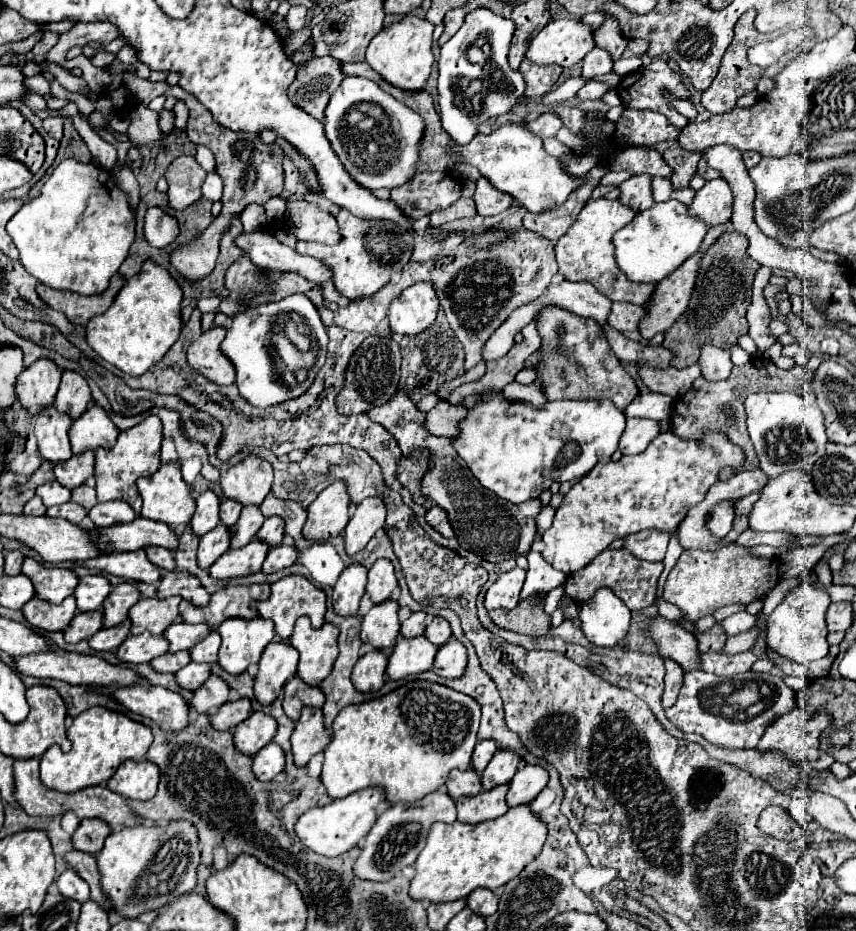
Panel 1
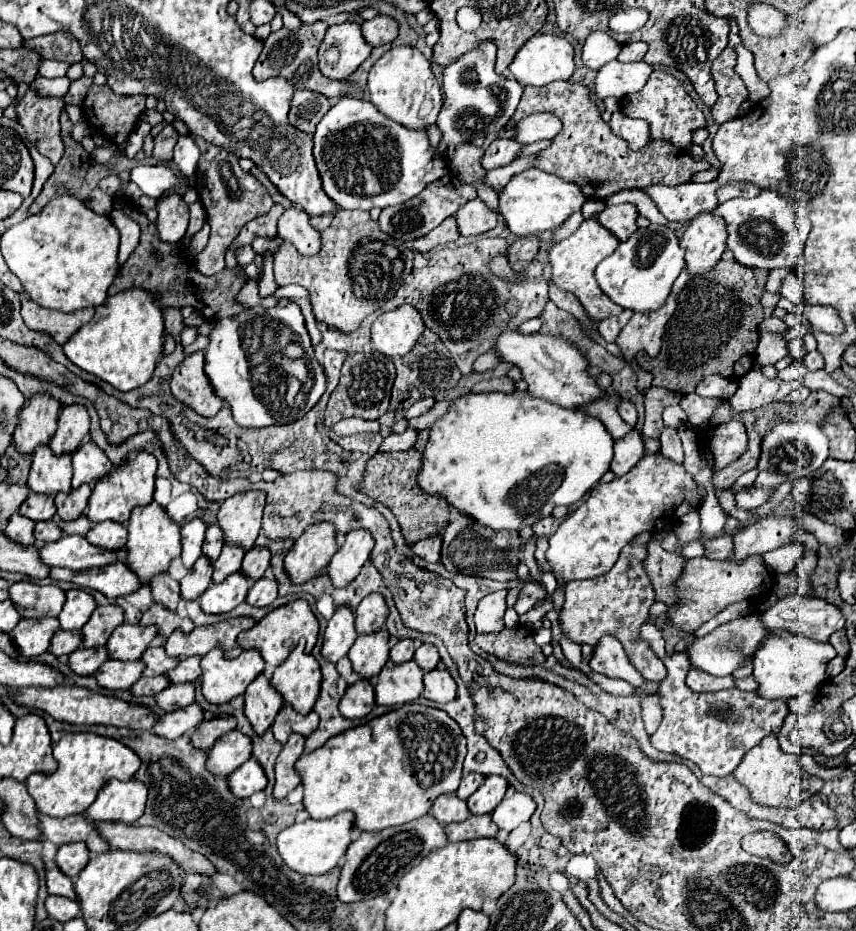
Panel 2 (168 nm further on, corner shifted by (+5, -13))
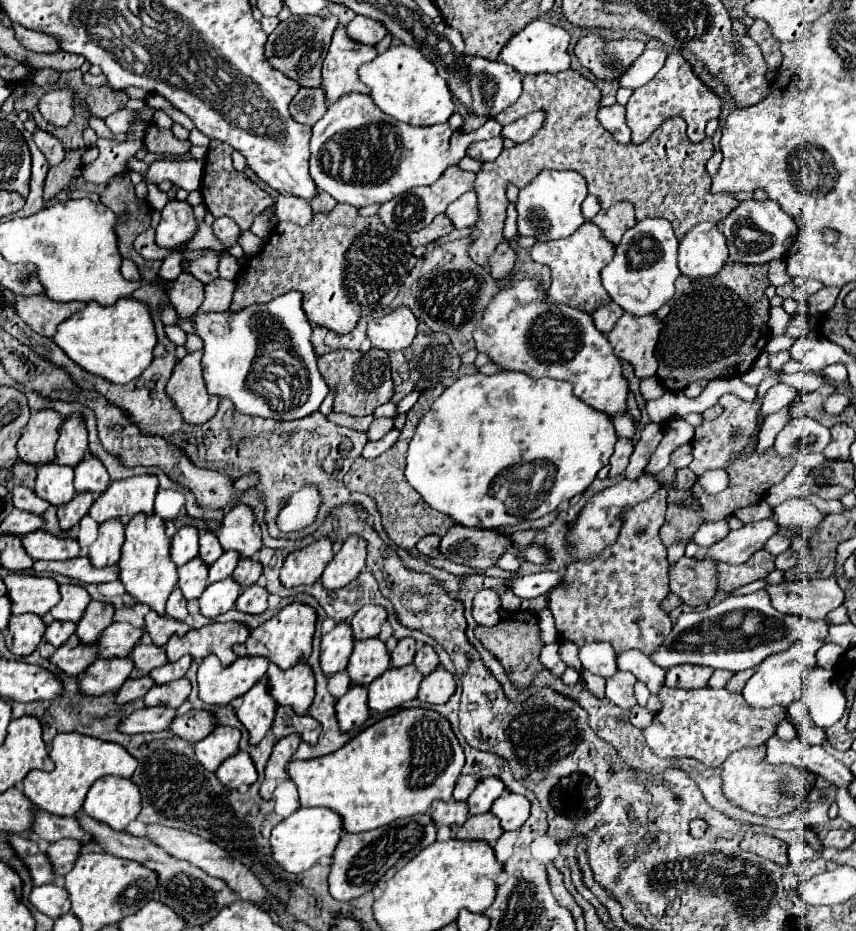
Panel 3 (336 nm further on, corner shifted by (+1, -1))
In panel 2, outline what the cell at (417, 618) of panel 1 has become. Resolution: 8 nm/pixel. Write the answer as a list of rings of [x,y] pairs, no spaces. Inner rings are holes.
[[[401,638],[393,648],[391,648],[391,660],[395,664],[401,664],[401,662],[407,662],[413,658],[413,652],[415,652],[415,640],[413,638]]]

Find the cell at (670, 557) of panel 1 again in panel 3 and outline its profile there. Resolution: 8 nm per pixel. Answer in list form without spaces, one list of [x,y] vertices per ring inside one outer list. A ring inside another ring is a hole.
[[[663,686],[659,698],[663,708],[655,714],[653,724],[643,730],[651,752],[659,758],[695,758],[713,768],[721,766],[721,762],[725,762],[725,758],[735,750],[761,746],[769,734],[775,734],[779,720],[787,716],[779,706],[753,710],[745,706],[741,694],[731,694],[725,688],[677,690]]]

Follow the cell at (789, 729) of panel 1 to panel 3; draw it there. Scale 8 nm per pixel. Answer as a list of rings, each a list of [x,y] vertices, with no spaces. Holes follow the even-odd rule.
[[[765,746],[757,750],[737,750],[721,764],[723,796],[737,808],[765,818],[779,818],[793,812],[813,790],[815,776],[809,770],[795,766],[769,766],[765,762]]]

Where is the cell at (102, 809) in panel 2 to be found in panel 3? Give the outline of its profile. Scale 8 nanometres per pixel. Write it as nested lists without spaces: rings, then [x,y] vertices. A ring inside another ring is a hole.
[[[99,778],[87,792],[83,812],[113,830],[125,830],[141,810],[141,794],[127,778]]]

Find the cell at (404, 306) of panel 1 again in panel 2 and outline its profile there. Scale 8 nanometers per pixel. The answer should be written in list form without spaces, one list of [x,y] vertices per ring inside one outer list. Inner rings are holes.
[[[403,304],[395,310],[383,312],[371,328],[371,340],[375,348],[389,356],[405,356],[421,338],[425,332],[425,322],[421,318],[421,312],[411,306]]]

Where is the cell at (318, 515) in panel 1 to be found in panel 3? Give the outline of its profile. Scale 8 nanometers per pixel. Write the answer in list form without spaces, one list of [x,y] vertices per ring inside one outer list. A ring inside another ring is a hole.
[[[321,538],[317,542],[313,542],[311,546],[293,552],[287,556],[279,580],[285,588],[295,588],[301,584],[315,584],[325,566],[333,560],[333,550],[331,550],[331,540],[329,538]]]

